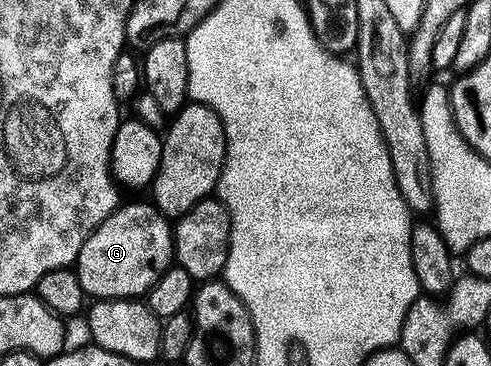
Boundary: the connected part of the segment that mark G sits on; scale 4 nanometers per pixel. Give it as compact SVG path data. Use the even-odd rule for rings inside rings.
M123 203L84 242L76 273L85 295L95 301L136 300L150 295L152 286L160 282L175 260L171 221L153 203Z

